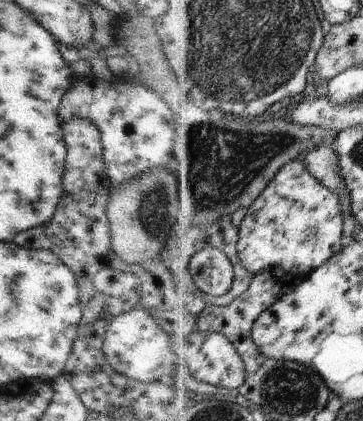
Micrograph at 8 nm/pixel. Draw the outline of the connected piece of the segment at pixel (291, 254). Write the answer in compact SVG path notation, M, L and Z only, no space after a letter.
M297 159L281 169L281 172L250 208L241 226L241 238L238 244L240 257L244 265L256 275L275 267L285 267L297 276L299 273L307 276L327 264L345 247L347 239L344 226L345 215L340 195L325 186L316 175L311 174L305 160Z

